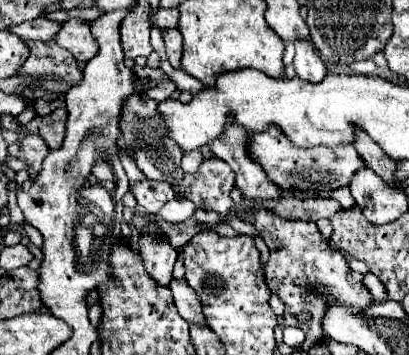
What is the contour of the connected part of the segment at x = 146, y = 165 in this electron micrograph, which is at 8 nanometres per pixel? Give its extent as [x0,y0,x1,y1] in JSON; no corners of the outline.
[121,92,183,182]

